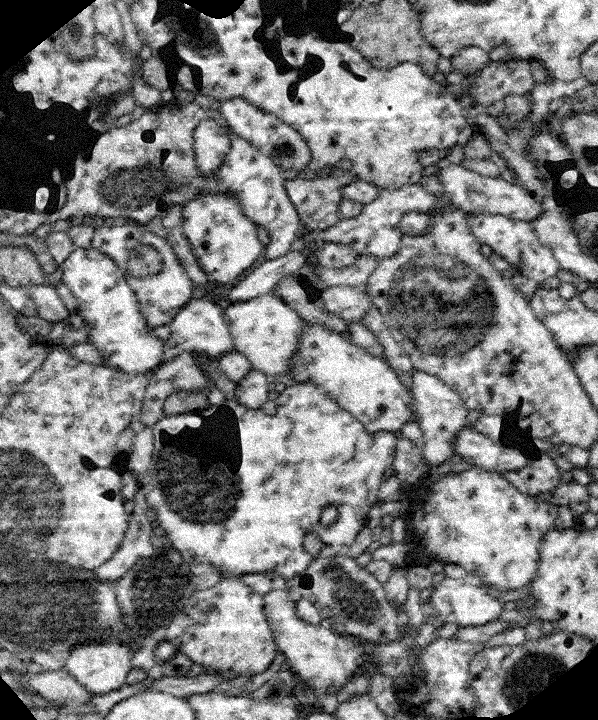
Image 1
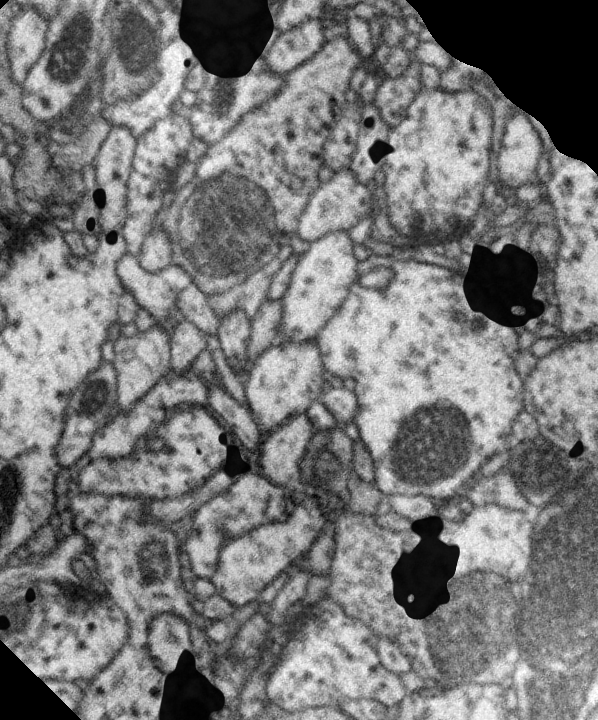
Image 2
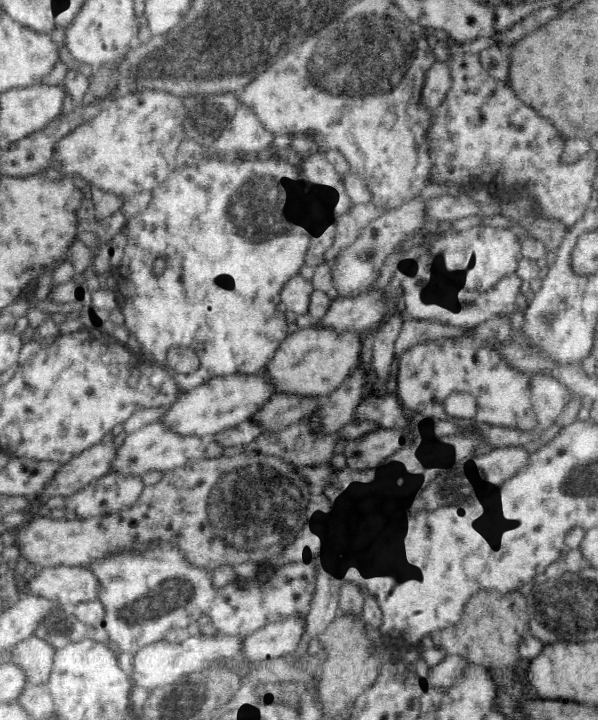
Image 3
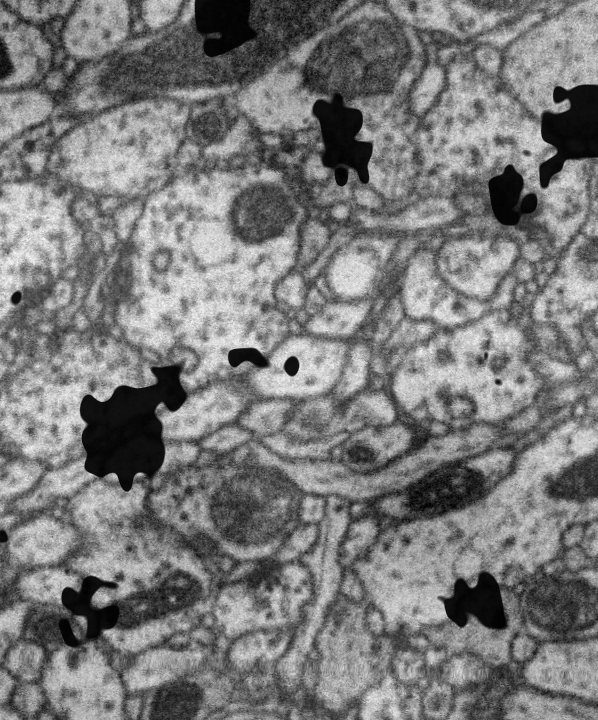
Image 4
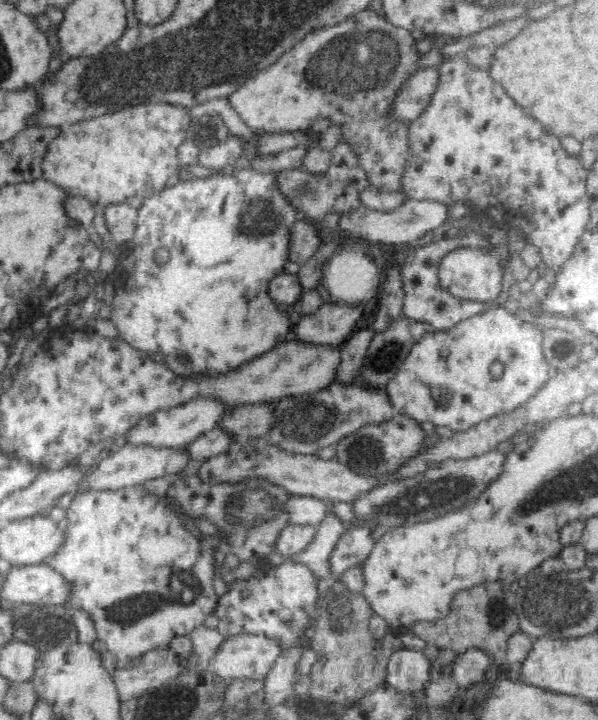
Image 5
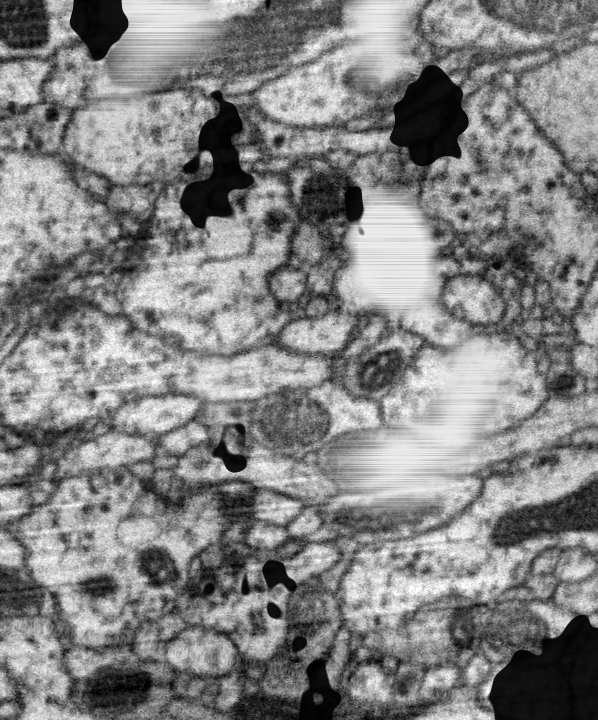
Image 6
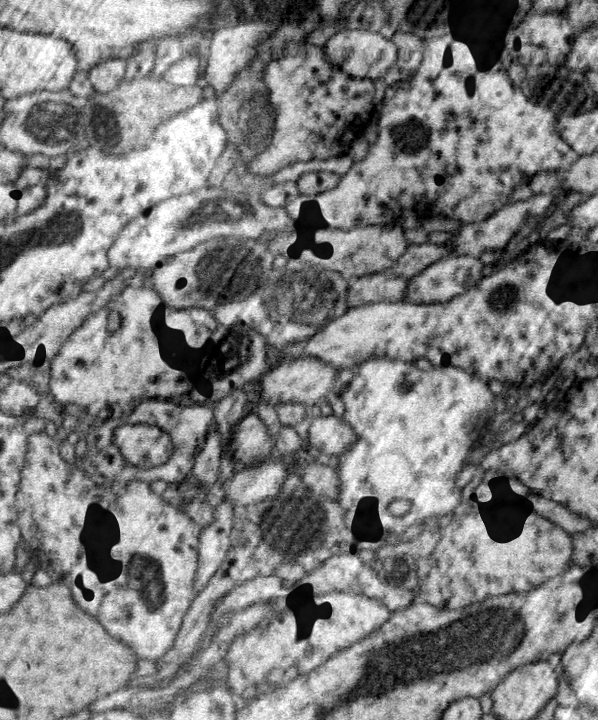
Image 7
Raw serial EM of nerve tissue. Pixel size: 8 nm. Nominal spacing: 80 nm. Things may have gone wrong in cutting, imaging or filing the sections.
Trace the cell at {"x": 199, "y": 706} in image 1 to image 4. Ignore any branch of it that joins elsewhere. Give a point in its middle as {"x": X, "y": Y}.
{"x": 11, "y": 114}

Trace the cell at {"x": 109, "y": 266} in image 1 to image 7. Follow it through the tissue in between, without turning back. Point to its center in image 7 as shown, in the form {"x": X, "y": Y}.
{"x": 146, "y": 445}

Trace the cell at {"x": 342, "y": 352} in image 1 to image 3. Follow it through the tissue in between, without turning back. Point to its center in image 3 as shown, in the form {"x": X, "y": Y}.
{"x": 223, "y": 403}

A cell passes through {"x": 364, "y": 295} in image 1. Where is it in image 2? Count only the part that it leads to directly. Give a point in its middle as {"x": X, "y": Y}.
{"x": 233, "y": 332}

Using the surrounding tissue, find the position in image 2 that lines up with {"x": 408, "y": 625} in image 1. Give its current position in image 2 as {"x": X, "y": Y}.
{"x": 548, "y": 217}

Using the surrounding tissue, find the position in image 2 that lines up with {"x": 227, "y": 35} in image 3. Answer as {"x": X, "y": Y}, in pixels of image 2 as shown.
{"x": 581, "y": 537}

